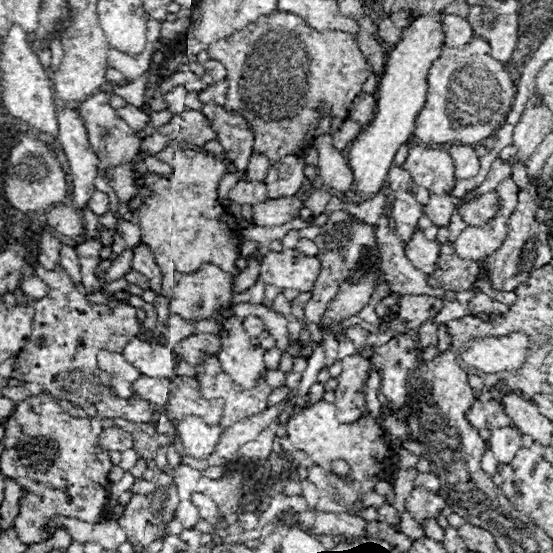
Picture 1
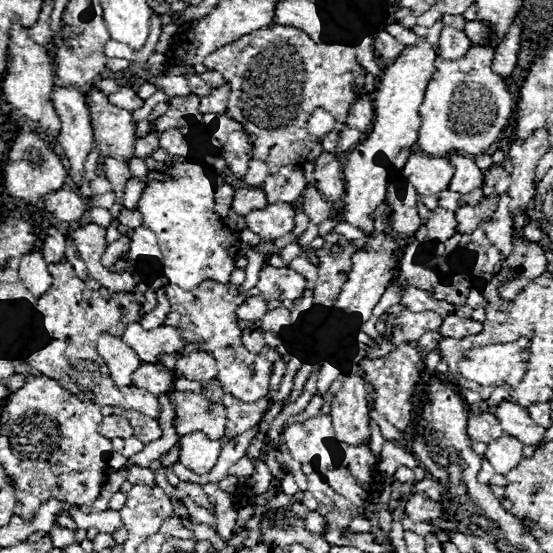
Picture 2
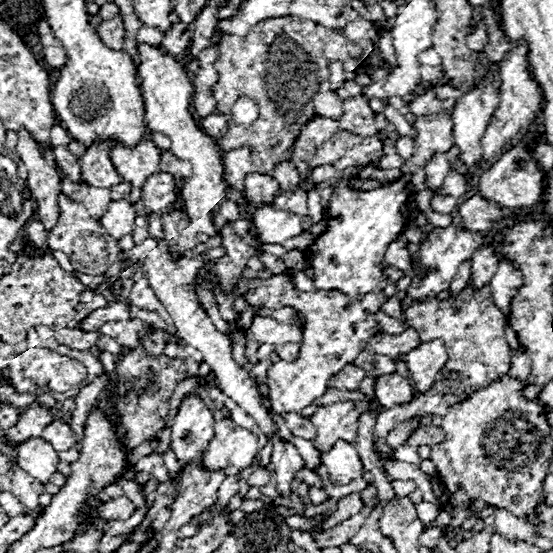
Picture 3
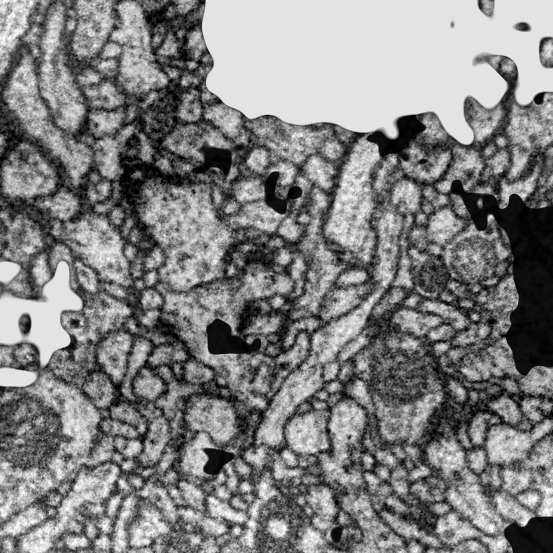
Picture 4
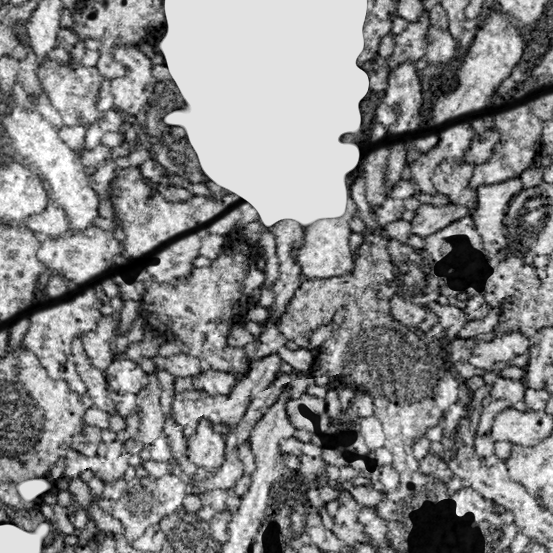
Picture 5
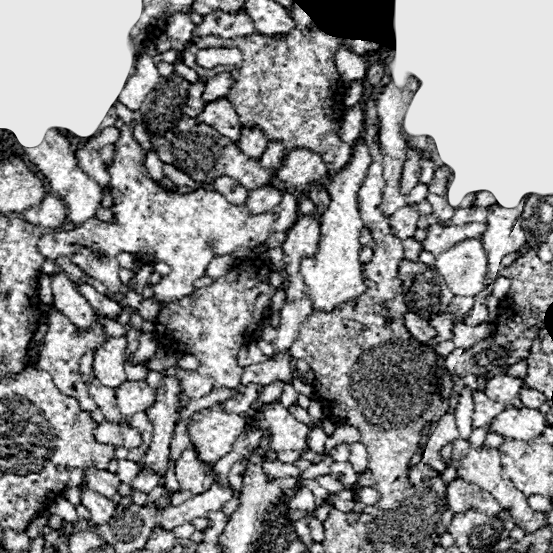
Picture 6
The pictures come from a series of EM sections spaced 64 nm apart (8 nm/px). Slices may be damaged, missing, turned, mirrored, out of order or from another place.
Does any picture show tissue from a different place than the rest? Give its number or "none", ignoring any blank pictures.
none

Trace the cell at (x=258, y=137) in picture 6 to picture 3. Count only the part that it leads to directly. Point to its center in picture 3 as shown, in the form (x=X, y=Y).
(x=284, y=175)

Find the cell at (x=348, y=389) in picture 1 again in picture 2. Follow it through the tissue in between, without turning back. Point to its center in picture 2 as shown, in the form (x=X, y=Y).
(x=350, y=410)

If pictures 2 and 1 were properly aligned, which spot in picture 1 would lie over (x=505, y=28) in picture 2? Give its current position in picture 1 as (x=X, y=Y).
(x=506, y=15)

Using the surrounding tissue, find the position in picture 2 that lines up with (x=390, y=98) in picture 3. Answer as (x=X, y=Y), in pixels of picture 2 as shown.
(x=152, y=90)

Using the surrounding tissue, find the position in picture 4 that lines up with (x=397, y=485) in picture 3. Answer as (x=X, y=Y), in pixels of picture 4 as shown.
(x=145, y=477)

